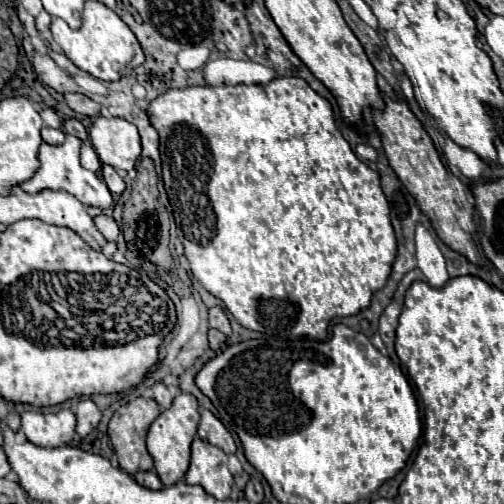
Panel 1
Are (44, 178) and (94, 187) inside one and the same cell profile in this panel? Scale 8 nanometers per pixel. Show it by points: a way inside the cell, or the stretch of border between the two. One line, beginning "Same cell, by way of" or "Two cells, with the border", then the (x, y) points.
Same cell, by way of (66, 159), (95, 185)

